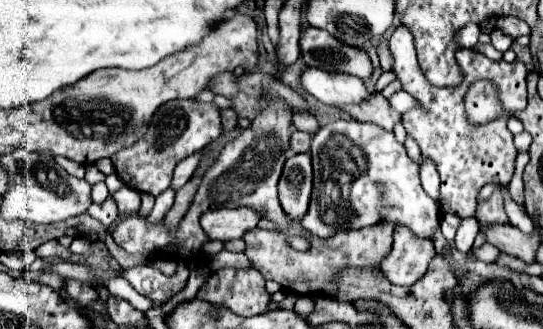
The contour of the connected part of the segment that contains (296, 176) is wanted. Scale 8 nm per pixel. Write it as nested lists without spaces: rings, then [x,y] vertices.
[[[295,154],[287,158],[279,180],[279,202],[291,220],[301,220],[311,200],[311,158]]]

